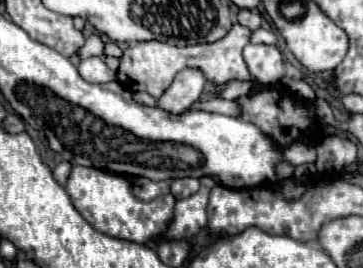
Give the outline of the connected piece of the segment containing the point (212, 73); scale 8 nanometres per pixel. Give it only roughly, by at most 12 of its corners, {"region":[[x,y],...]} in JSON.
{"region":[[235,24],[213,44],[137,42],[117,78],[159,98],[183,68],[223,86],[253,82],[243,60],[251,30]]}

